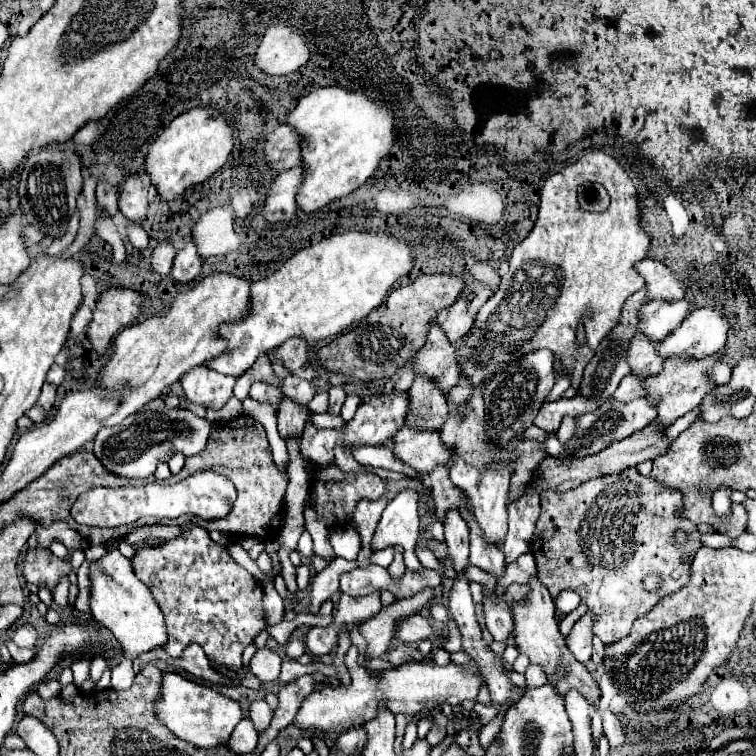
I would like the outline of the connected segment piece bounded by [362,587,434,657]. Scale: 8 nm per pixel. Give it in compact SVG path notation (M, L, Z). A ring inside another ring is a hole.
M424 587L412 597L396 599L394 603L382 607L372 619L368 619L368 623L362 623L362 635L368 641L366 655L370 657L370 651L374 651L374 657L382 657L388 651L388 645L390 645L388 641L394 637L396 627L404 619L418 615L424 607L430 605L432 599L434 599L434 589Z

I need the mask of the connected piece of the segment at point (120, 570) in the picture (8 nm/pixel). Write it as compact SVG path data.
M118 549L108 551L102 559L90 563L90 611L94 619L108 627L128 659L162 647L166 643L164 617L156 607L148 587L136 579L130 559L126 559Z

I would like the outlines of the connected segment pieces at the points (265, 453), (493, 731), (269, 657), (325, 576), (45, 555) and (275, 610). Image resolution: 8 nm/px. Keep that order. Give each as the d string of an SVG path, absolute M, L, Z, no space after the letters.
M238 415L236 419L232 419L224 425L212 427L206 449L198 455L192 455L192 459L186 459L186 465L176 475L176 481L186 479L186 473L198 473L198 471L216 471L216 473L222 473L224 477L228 477L238 489L238 499L232 507L230 517L224 517L218 521L205 521L199 518L197 524L206 531L250 535L250 537L258 537L262 541L274 539L278 535L288 477L272 459L272 451L270 451L268 439L266 439L266 429L262 423L258 423L254 417Z
M499 714L491 722L484 725L482 729L479 730L479 742L485 751L488 749L488 747L495 740L498 733L500 732L503 720L503 715Z
M268 647L258 649L250 661L250 669L262 683L276 681L280 677L280 657Z
M336 557L322 573L316 573L312 583L310 583L310 591L312 591L312 597L310 597L310 607L308 607L308 613L310 615L316 615L322 607L322 603L326 599L330 599L332 595L336 595L338 591L338 579L344 571L350 571L356 567L356 561L346 561L346 559L340 559Z
M48 549L44 551L28 551L24 561L24 577L28 583L46 585L50 591L56 587L60 575L70 573L70 563L54 557Z
M272 583L264 587L264 619L268 625L276 625L284 619L284 603Z

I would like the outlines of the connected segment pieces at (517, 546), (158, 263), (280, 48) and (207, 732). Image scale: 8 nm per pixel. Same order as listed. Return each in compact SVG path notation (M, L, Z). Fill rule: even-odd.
M528 489L518 501L508 505L508 533L504 539L506 563L516 561L522 553L530 551L534 525L540 515L540 493Z
M170 239L158 241L156 249L152 251L152 269L160 275L168 275L172 269L172 261L176 257L176 245Z
M286 23L266 29L256 49L256 65L268 75L288 75L306 65L312 57L308 33Z
M162 673L162 695L156 703L156 715L180 739L194 743L200 749L208 749L228 743L230 733L242 719L242 709L238 701L222 695L212 687L188 681L178 673Z

